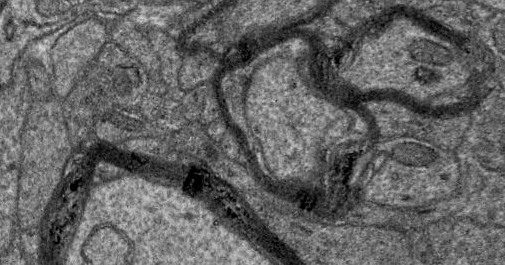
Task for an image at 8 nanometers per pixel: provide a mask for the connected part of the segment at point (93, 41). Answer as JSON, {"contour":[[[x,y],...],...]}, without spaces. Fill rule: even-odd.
{"contour":[[[91,17],[62,34],[51,50],[54,67],[53,95],[60,100],[65,99],[109,40],[109,25],[101,17]]]}

